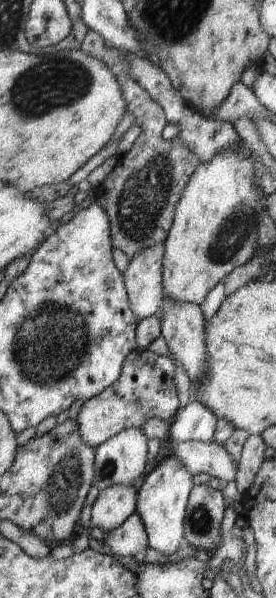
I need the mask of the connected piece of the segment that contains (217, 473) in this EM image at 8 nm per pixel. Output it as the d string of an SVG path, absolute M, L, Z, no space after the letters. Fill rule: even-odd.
M170 441L170 454L176 455L180 462L194 475L200 474L205 479L218 478L221 482L235 480L237 466L232 462L223 446L214 442Z

